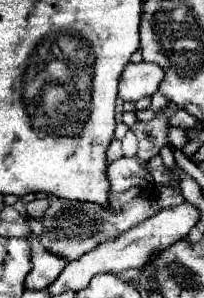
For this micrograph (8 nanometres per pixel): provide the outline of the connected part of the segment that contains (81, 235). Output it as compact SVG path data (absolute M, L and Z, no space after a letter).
M172 167L168 171L174 175L172 185L154 183L152 189L130 187L122 193L112 193L112 201L108 203L108 207L104 211L100 211L100 205L94 205L94 203L66 201L66 199L54 197L50 207L44 211L44 215L40 219L40 223L44 227L44 235L40 237L42 247L70 263L74 259L80 259L84 253L88 253L88 249L100 245L102 241L120 237L128 229L136 227L138 223L160 213L162 209L170 209L170 207L176 207L180 203L186 203L182 189L180 189L180 167Z

